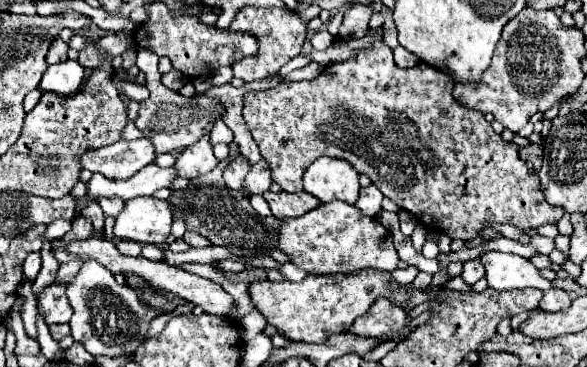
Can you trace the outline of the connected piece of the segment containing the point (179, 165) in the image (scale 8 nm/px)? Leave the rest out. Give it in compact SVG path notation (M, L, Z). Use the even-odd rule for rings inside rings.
M208 135L202 137L196 145L184 149L174 163L174 169L178 173L178 177L186 177L186 179L194 179L198 175L210 173L214 167L218 165L218 159L212 153L212 147L208 143Z

